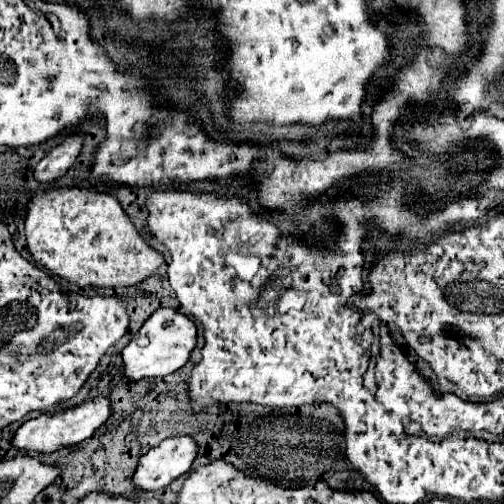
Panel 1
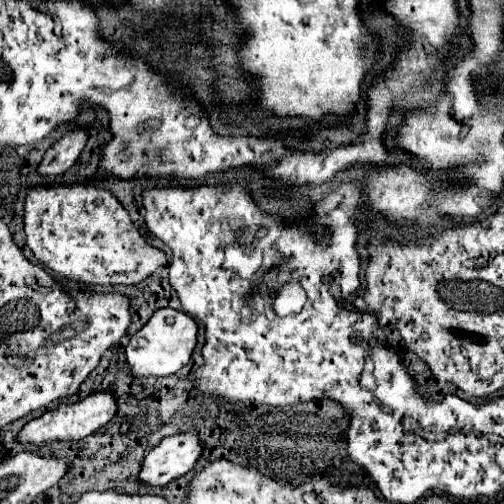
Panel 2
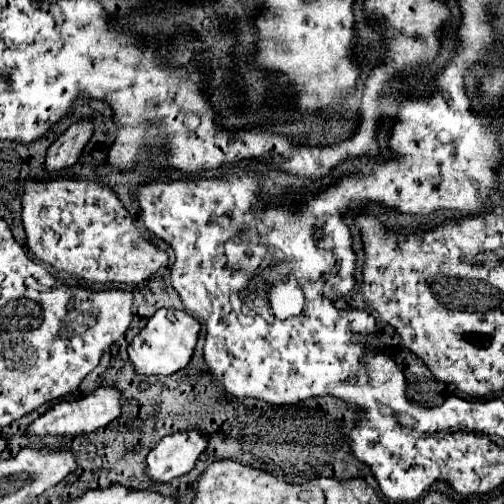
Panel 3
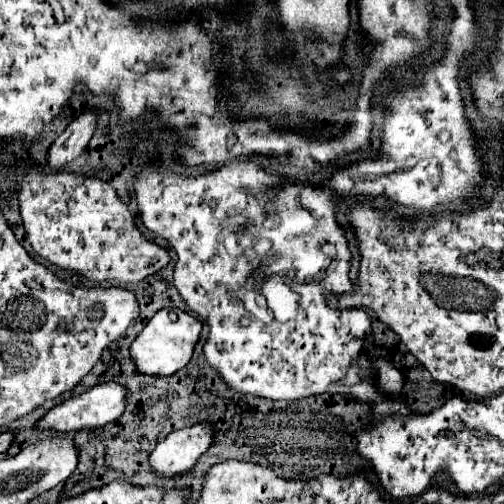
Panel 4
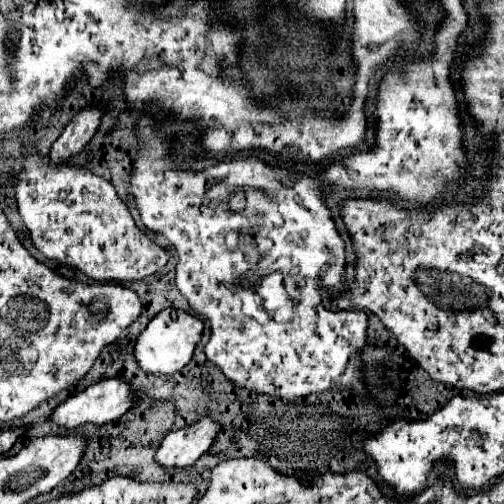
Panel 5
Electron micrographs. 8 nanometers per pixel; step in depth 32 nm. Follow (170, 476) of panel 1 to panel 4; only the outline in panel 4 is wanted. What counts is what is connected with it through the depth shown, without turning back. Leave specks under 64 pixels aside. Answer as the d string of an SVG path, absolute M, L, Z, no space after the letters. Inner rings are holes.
M198 422L190 428L170 432L152 452L150 464L160 476L174 476L190 470L200 454L204 454L214 436L214 426L210 422Z

